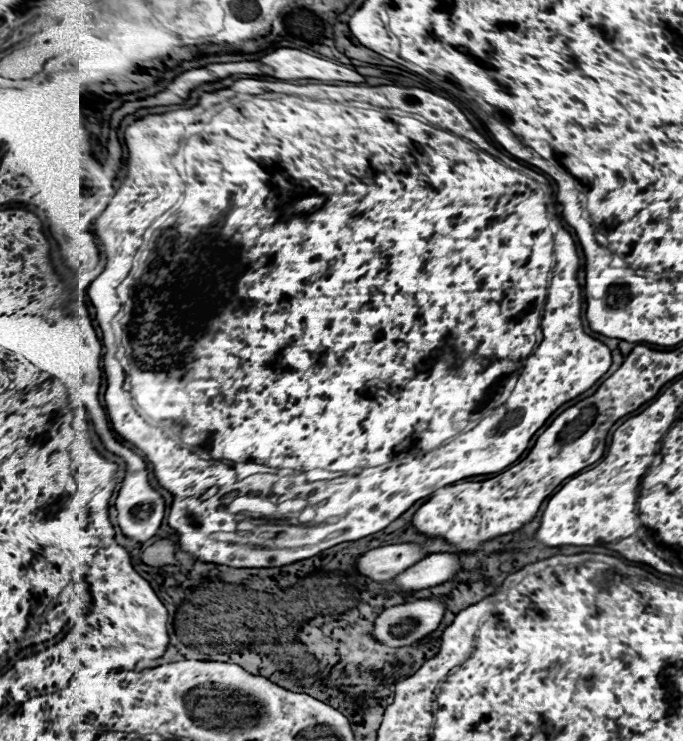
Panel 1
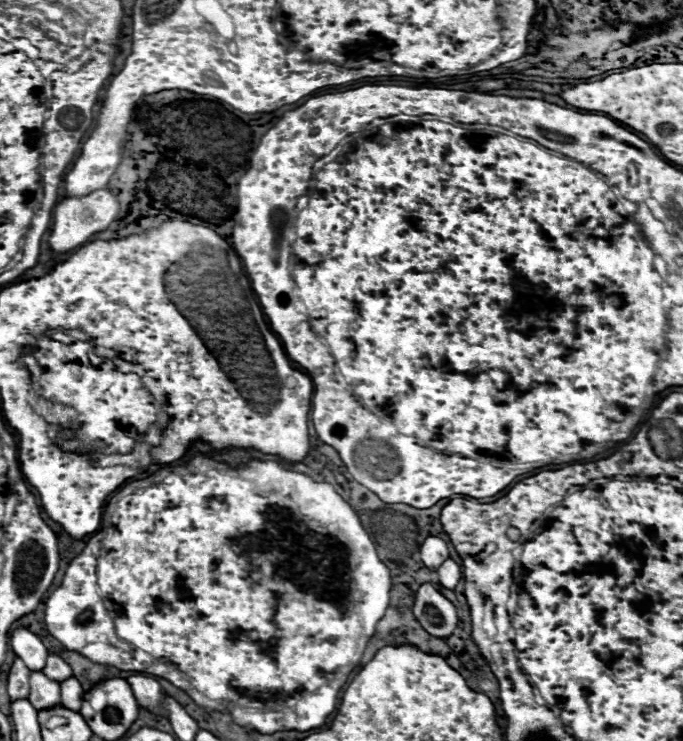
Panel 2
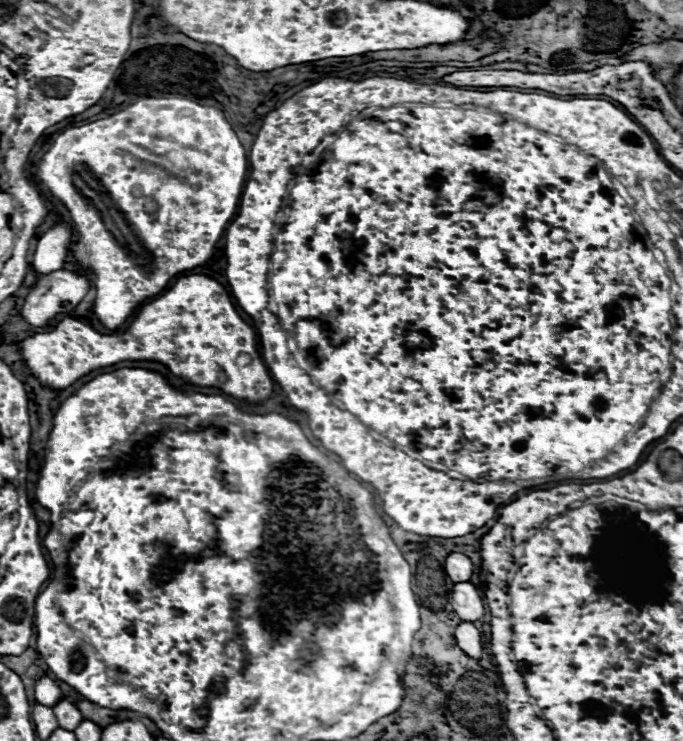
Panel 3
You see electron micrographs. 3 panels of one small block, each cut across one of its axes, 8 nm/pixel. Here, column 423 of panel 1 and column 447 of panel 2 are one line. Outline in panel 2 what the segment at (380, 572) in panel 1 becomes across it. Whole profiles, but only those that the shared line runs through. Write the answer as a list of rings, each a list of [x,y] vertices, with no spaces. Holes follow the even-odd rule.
[[[428,536],[428,538],[424,540],[424,544],[420,546],[420,558],[422,558],[422,562],[424,562],[426,568],[438,570],[438,566],[440,566],[444,560],[450,558],[446,542],[444,542],[442,538],[438,538],[438,536]]]

